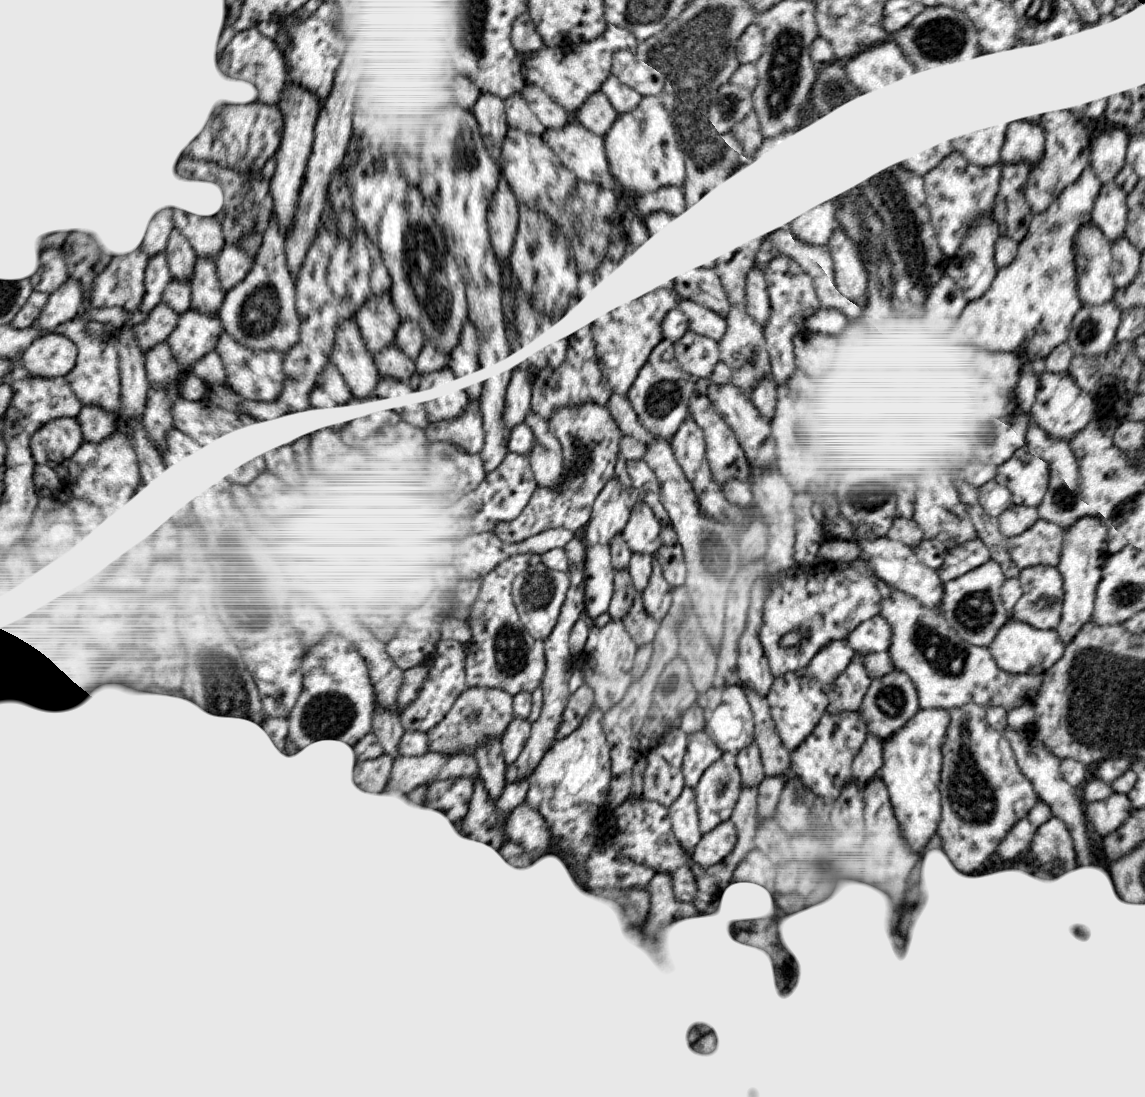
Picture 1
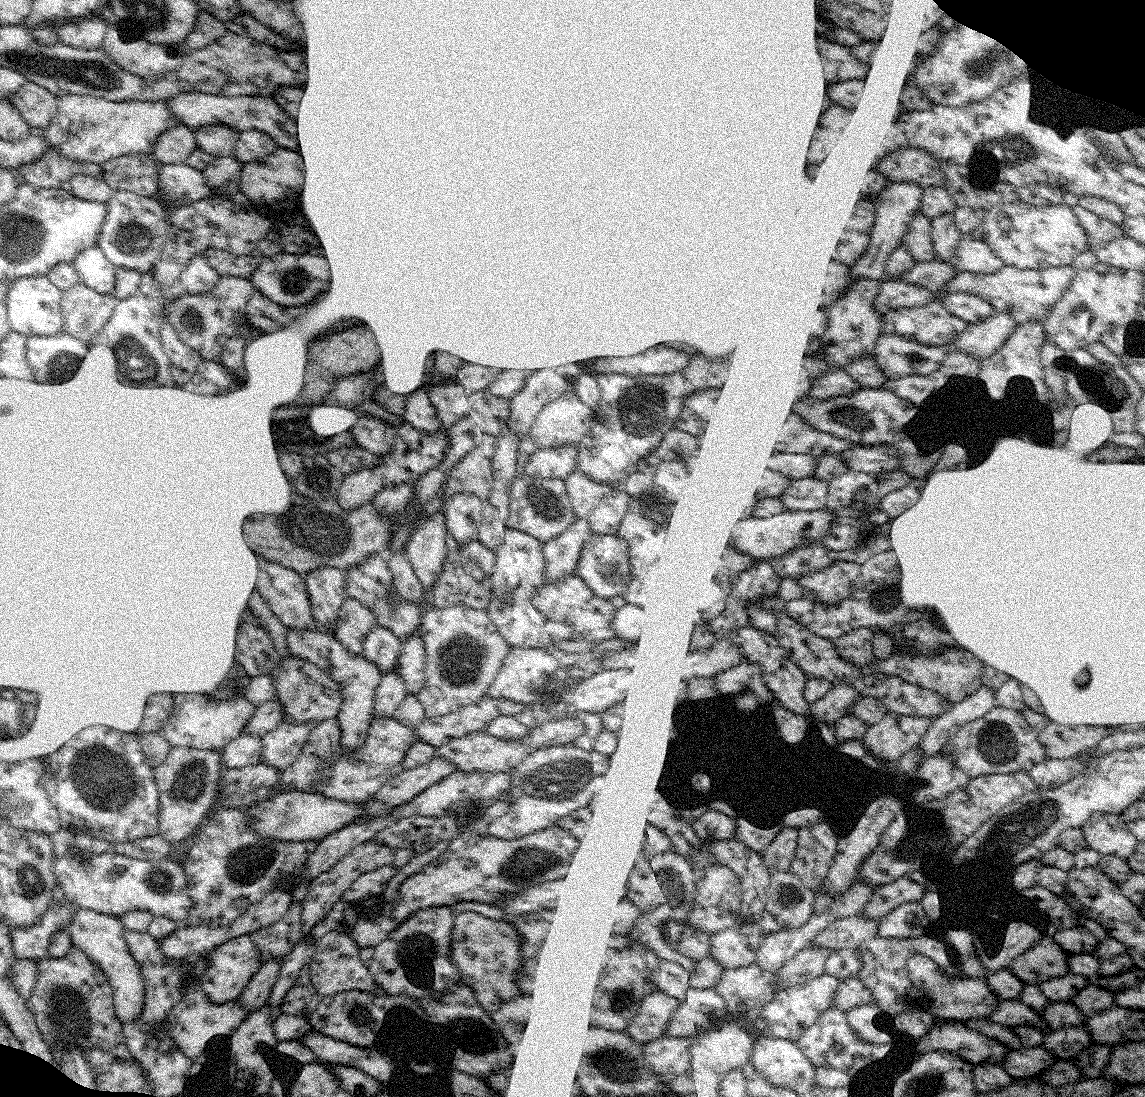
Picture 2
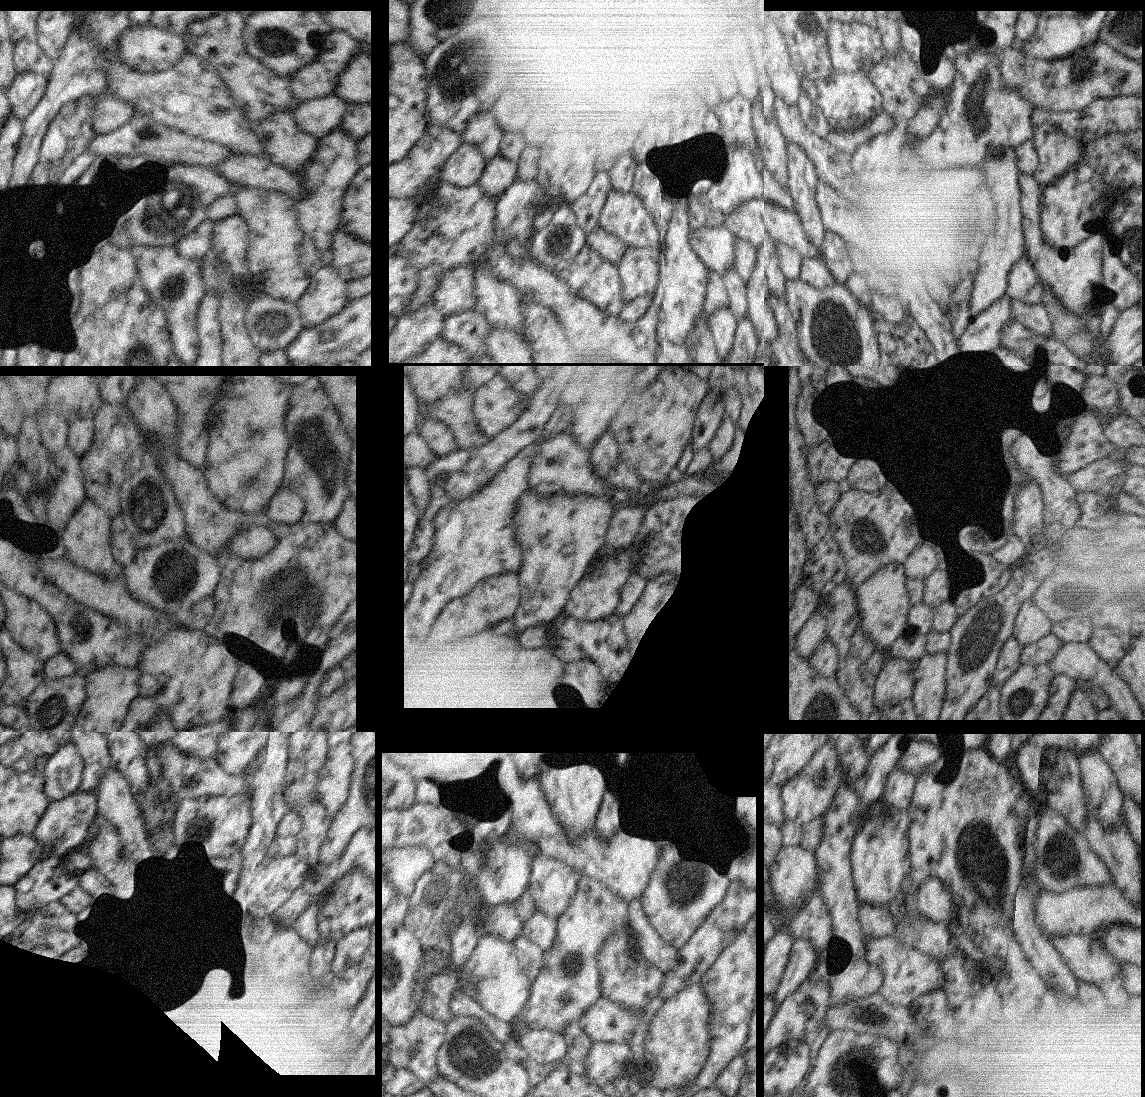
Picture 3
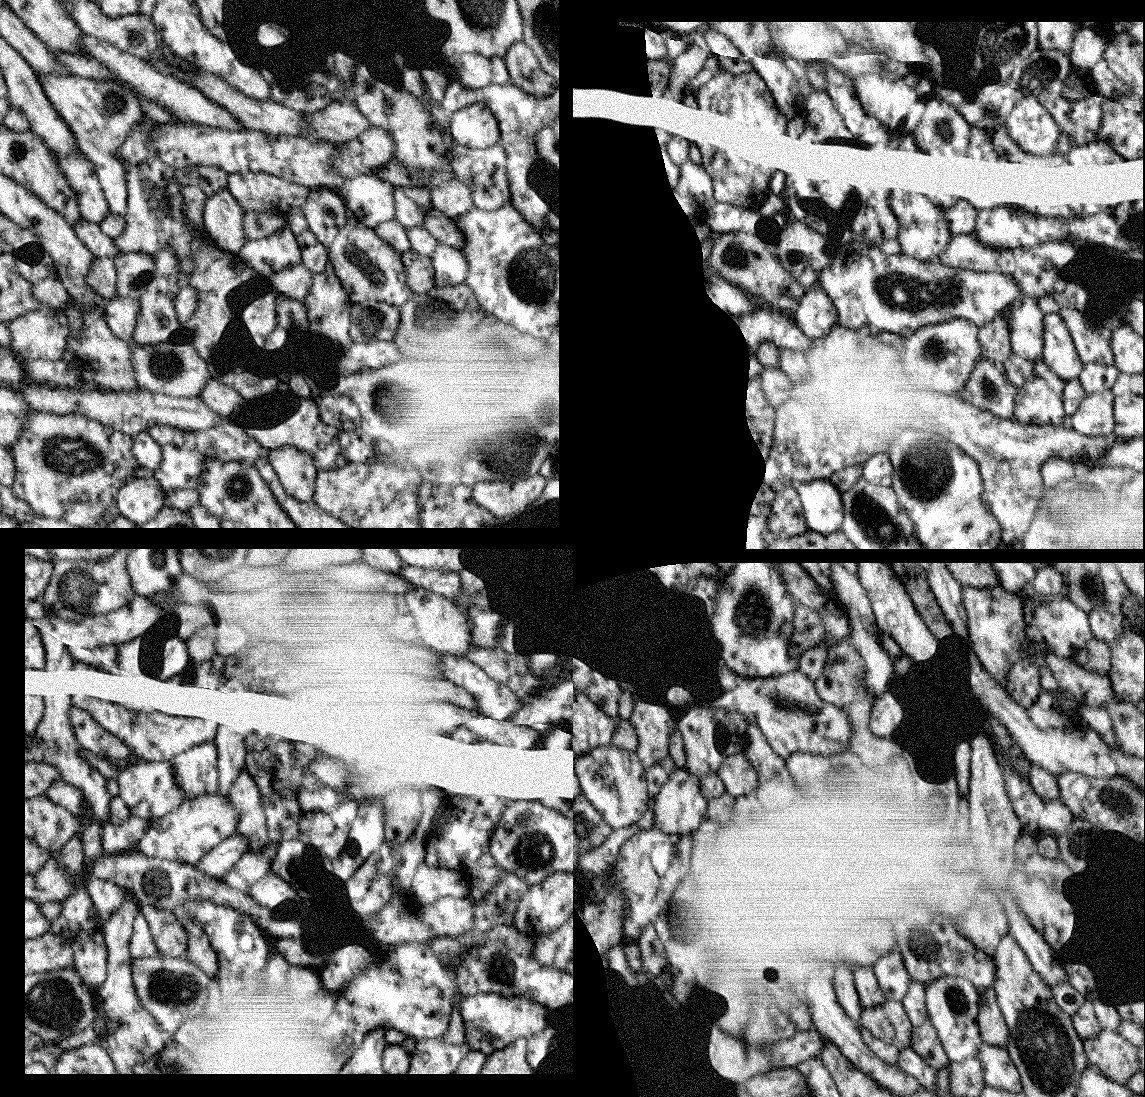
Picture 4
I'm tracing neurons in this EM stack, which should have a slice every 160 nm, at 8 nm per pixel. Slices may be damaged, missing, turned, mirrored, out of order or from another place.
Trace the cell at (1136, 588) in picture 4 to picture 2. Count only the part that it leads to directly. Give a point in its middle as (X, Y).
(1019, 831)

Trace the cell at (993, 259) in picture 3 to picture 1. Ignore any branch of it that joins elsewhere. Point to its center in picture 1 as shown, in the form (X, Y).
(786, 70)

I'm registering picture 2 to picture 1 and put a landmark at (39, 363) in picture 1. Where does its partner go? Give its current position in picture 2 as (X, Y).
(795, 1070)

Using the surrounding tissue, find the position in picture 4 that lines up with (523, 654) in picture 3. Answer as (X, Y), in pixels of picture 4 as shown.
(609, 951)

